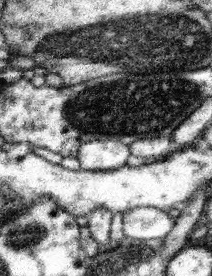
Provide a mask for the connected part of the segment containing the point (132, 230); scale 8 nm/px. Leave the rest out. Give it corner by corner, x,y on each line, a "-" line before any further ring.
135,207
123,213
122,231
132,239
164,239
174,227
175,220
170,214
155,207

